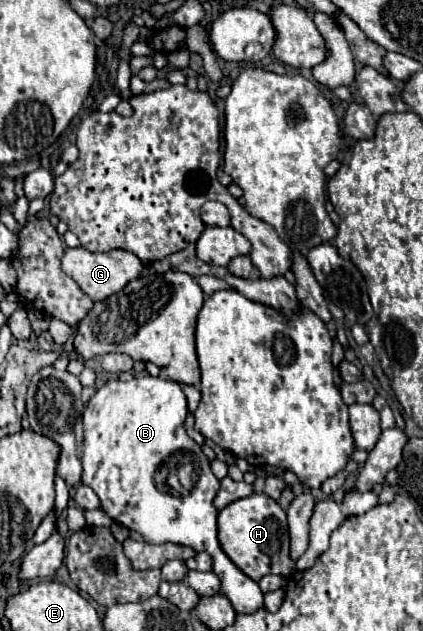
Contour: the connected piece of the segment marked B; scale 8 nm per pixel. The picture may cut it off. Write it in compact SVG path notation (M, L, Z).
M145 374L145 376L133 376L133 378L129 378L129 380L115 380L115 378L113 378L113 380L107 380L107 384L101 386L101 388L91 396L91 400L87 402L85 412L83 412L85 440L83 440L83 478L81 478L81 482L87 484L87 486L91 486L91 488L95 490L95 494L97 494L99 500L101 500L101 508L107 512L107 516L109 516L111 520L115 520L117 524L123 524L123 526L129 528L129 530L139 532L139 534L145 538L145 542L149 542L149 544L175 542L175 544L191 546L195 552L207 552L207 554L211 554L211 558L213 558L213 568L215 568L213 572L215 572L215 574L219 576L219 580L221 580L221 594L229 598L229 602L231 602L231 606L235 606L235 612L237 612L237 614L253 614L253 612L257 612L257 610L263 608L263 592L261 592L259 584L253 582L249 576L245 576L245 574L227 558L227 554L225 554L225 552L221 550L221 546L219 546L219 540L217 540L217 510L213 508L213 498L215 498L215 494L217 494L221 482L213 476L213 472L211 472L211 468L209 468L207 456L201 452L201 446L195 444L195 442L187 436L187 432L185 432L185 416L187 416L187 398L185 398L181 386L179 386L177 382L173 382L173 380L165 380L165 378L159 378L159 376L153 378L153 376L149 376L149 374Z

